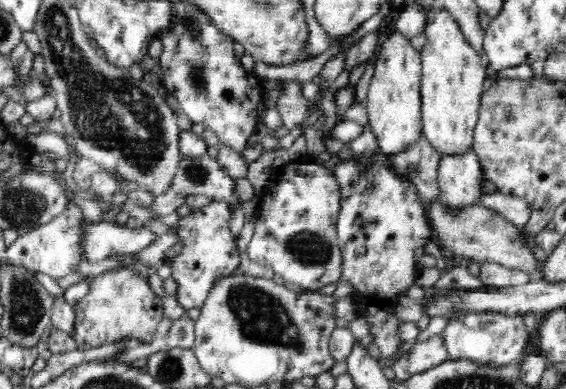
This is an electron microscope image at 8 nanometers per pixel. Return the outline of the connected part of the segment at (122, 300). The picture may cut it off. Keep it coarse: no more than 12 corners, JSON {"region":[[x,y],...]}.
{"region":[[106,271],[73,308],[81,351],[151,343],[163,302],[148,279]]}

